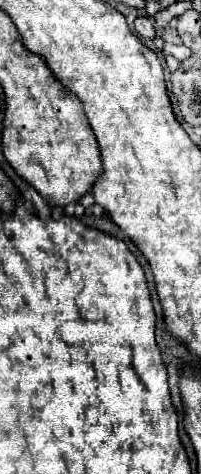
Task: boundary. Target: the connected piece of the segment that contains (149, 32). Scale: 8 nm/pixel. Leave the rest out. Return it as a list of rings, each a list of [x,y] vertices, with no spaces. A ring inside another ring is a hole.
[[[138,16],[138,18],[136,18],[136,32],[138,32],[144,40],[152,40],[152,38],[156,36],[152,18],[148,18],[148,16]]]

